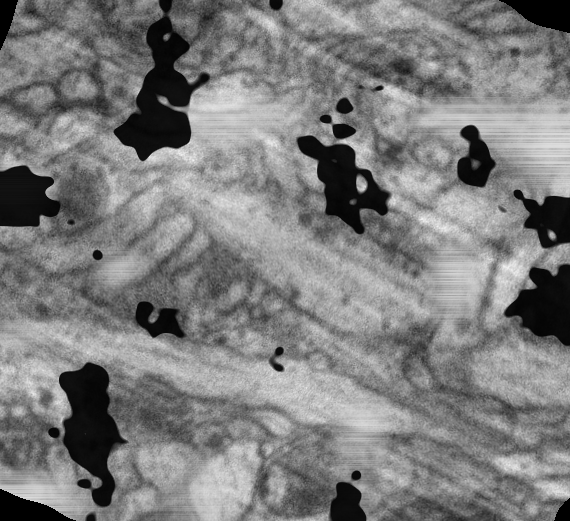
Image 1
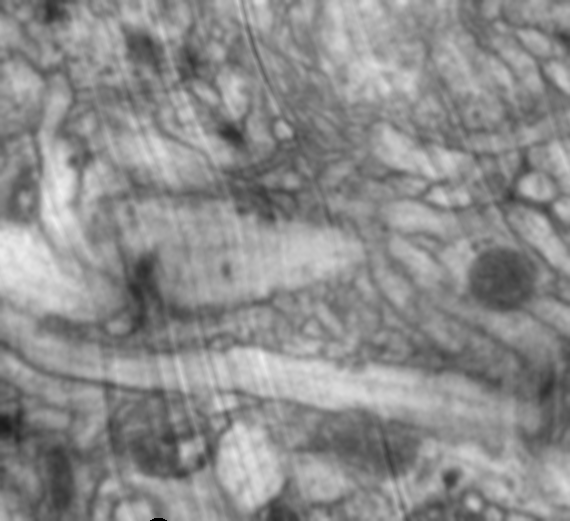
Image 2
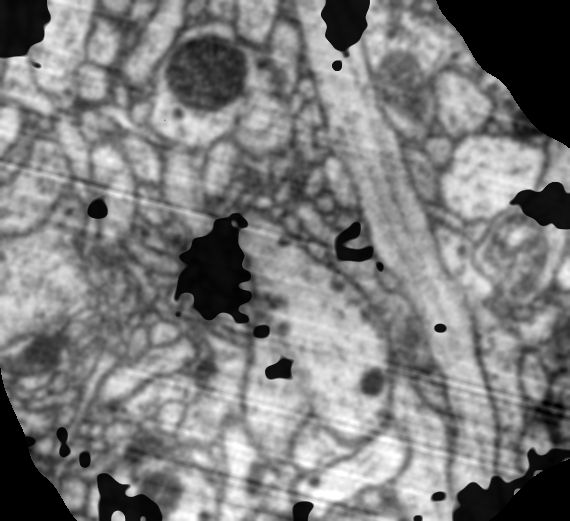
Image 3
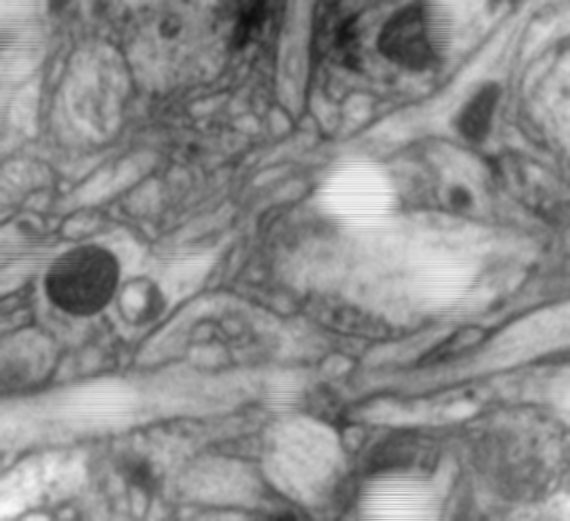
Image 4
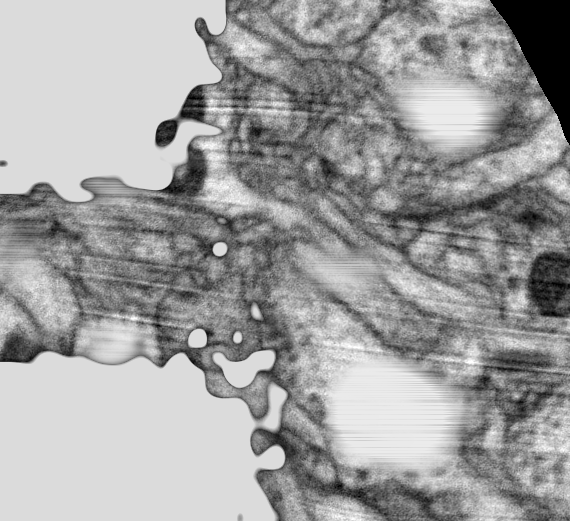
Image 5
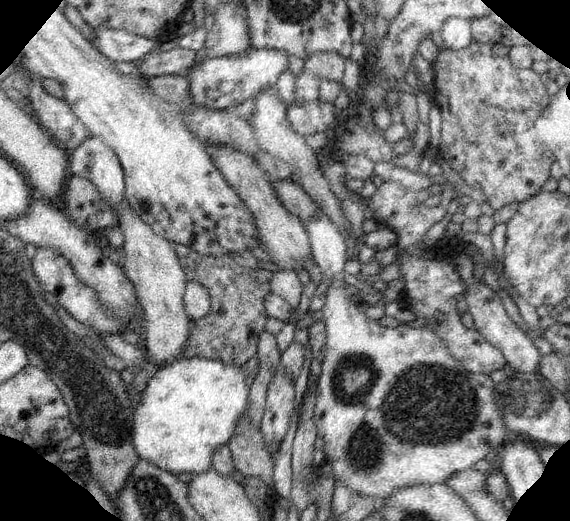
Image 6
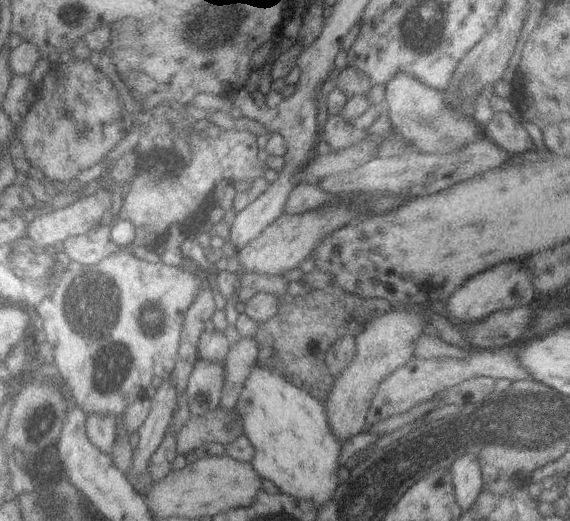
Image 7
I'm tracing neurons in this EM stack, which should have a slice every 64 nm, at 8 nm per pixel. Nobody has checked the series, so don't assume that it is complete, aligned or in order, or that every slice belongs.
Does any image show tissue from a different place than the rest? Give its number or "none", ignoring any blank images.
none

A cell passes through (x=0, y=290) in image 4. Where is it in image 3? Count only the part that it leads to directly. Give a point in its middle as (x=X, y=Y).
(x=154, y=42)

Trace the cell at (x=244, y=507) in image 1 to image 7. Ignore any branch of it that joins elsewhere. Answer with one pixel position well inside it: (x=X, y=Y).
(x=293, y=446)

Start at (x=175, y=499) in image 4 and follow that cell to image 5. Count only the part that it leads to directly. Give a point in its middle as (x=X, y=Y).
(x=63, y=251)

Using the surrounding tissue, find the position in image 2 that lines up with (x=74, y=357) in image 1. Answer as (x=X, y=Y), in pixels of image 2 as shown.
(x=441, y=423)

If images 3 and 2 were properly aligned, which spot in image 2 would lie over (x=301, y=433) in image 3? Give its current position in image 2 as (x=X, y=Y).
(x=127, y=169)

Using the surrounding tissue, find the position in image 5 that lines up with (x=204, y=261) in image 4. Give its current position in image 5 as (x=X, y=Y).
(x=249, y=202)

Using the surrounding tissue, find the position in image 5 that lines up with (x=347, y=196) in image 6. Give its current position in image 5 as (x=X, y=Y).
(x=348, y=208)

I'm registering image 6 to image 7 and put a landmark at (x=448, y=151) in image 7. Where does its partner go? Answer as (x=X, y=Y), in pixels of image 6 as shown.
(x=208, y=97)

